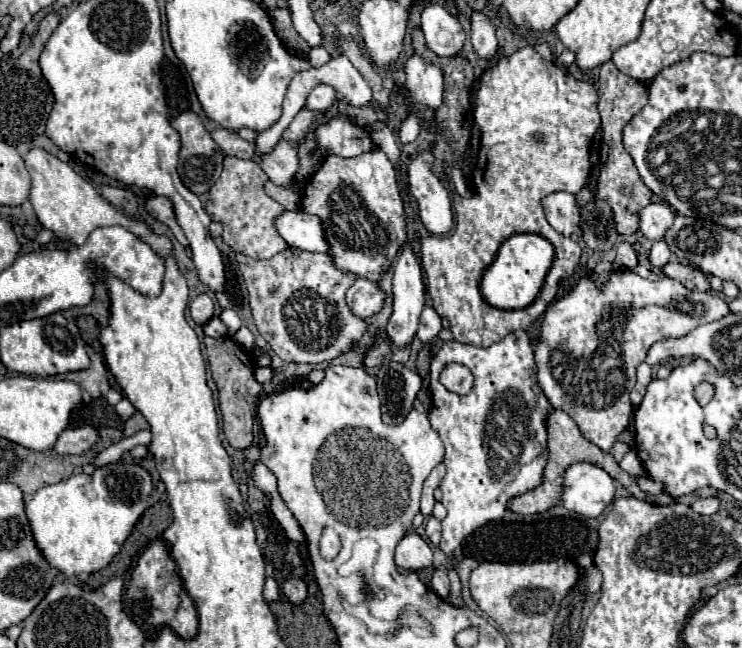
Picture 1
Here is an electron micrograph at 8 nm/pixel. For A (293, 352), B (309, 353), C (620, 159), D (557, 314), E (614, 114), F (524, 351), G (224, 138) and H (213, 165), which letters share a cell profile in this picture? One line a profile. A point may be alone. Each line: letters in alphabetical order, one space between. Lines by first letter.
A B
C E
D
F
G
H

